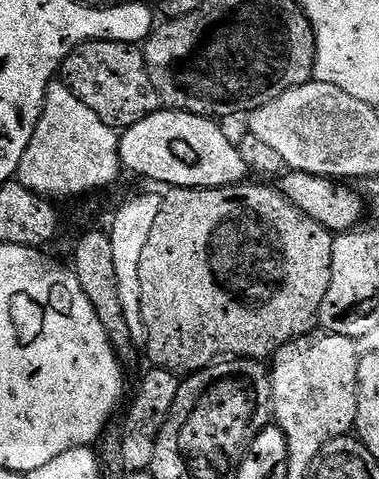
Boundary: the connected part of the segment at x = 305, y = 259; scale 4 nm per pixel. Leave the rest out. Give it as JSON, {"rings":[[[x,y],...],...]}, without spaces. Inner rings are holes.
{"rings":[[[242,182],[226,188],[169,188],[161,196],[159,215],[155,217],[155,226],[151,226],[151,235],[147,237],[147,246],[143,246],[143,255],[139,261],[139,294],[147,342],[144,351],[149,351],[149,364],[168,372],[176,372],[184,378],[195,372],[202,372],[210,364],[218,363],[222,358],[244,358],[264,361],[272,357],[282,346],[290,344],[301,336],[308,336],[318,327],[323,294],[331,286],[331,262],[333,261],[333,238],[330,232],[315,218],[303,214],[276,187],[268,188],[268,183]]]}

